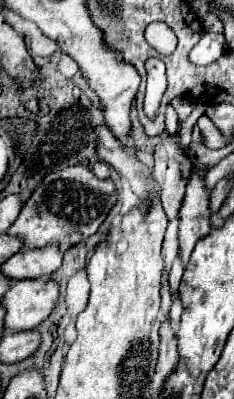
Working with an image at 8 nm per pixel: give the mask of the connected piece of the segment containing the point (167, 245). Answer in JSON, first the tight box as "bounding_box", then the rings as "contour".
{"bounding_box":[162,215,179,273],"contour":[[[179,215],[170,220],[166,229],[165,239],[162,248],[162,257],[164,262],[164,272],[169,273],[172,267],[173,260],[177,257],[178,251],[178,226]]]}

